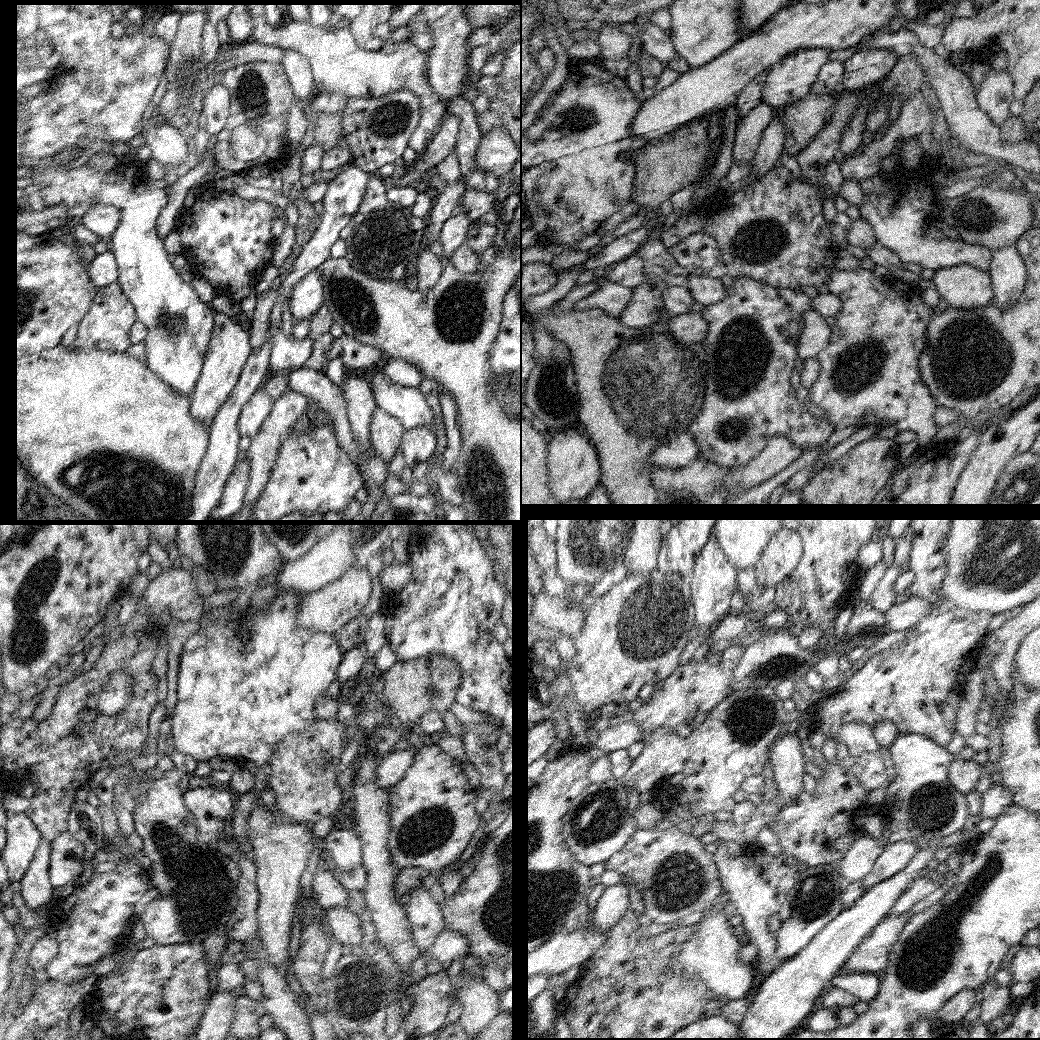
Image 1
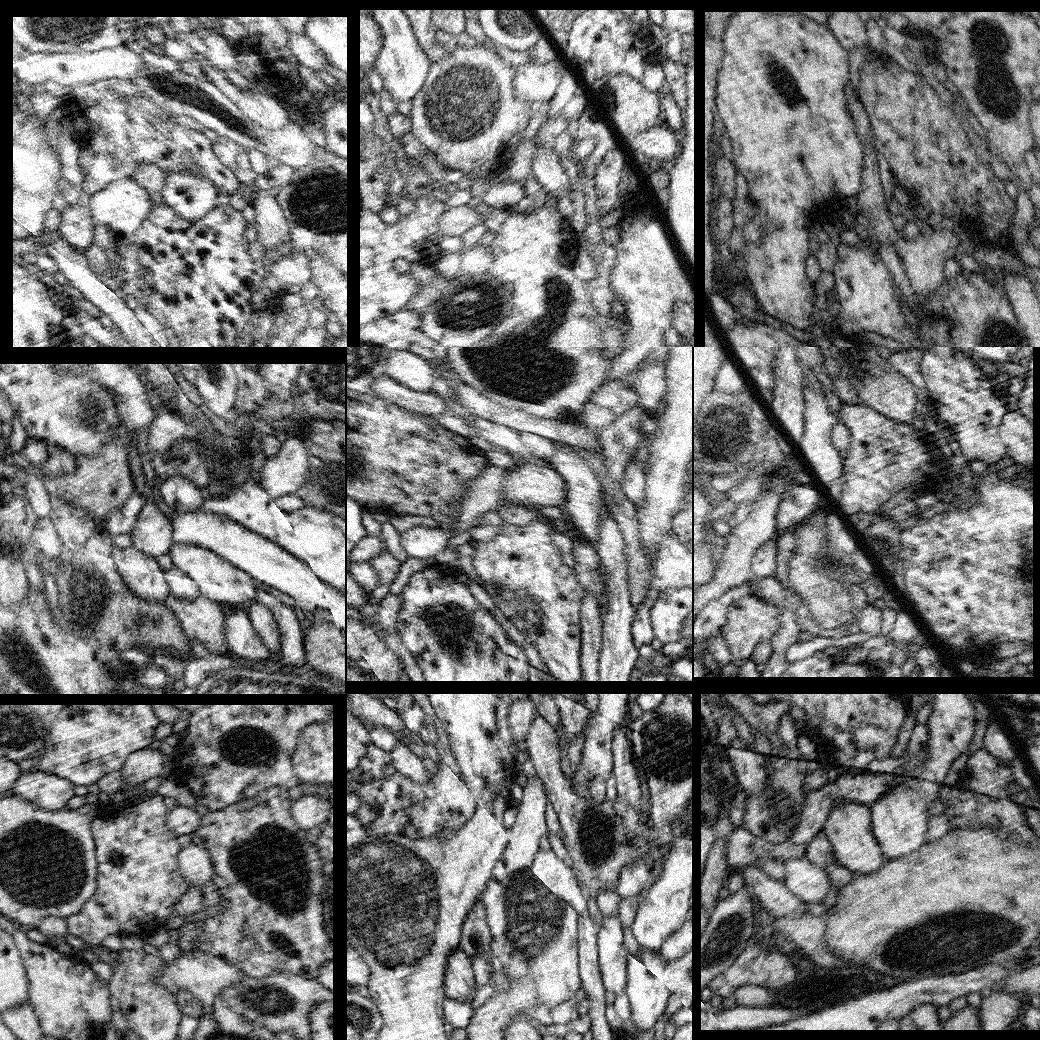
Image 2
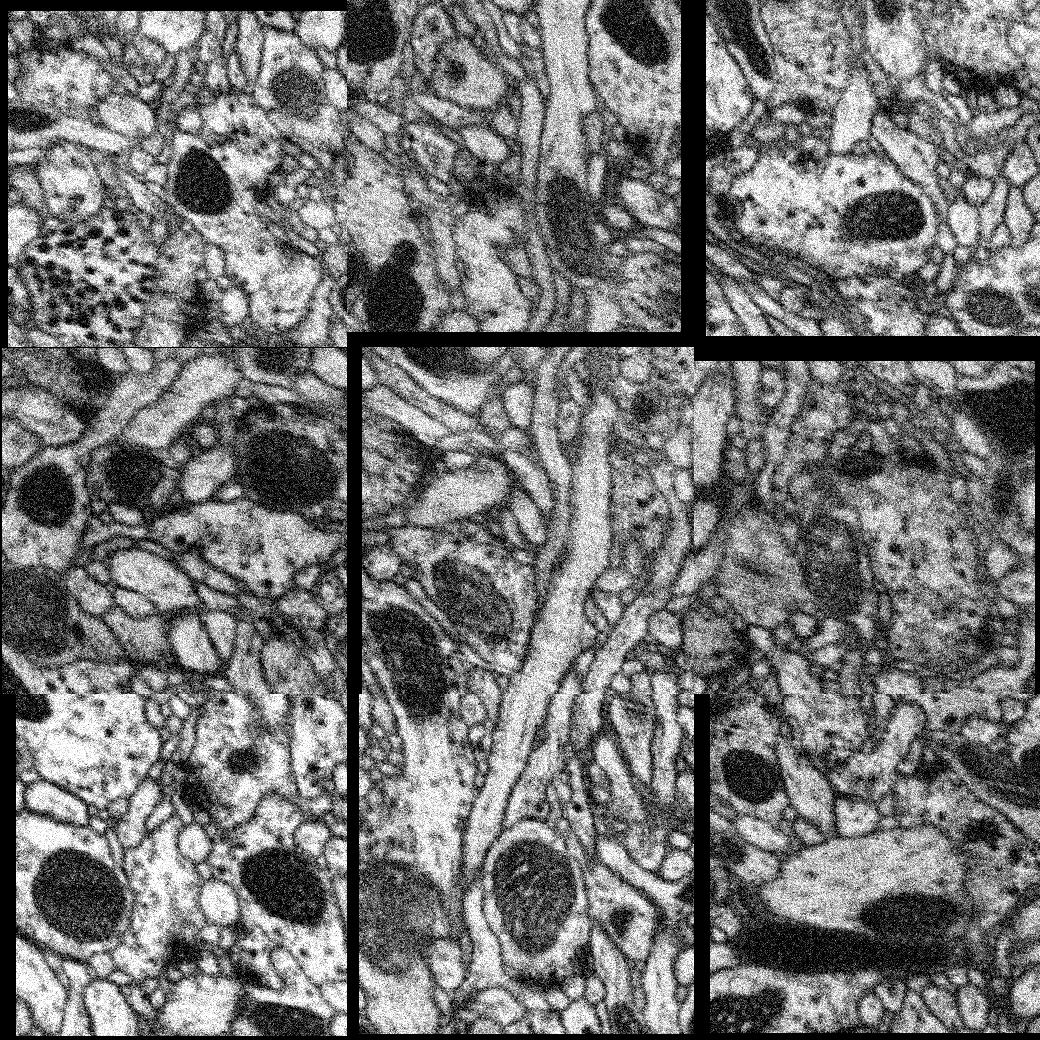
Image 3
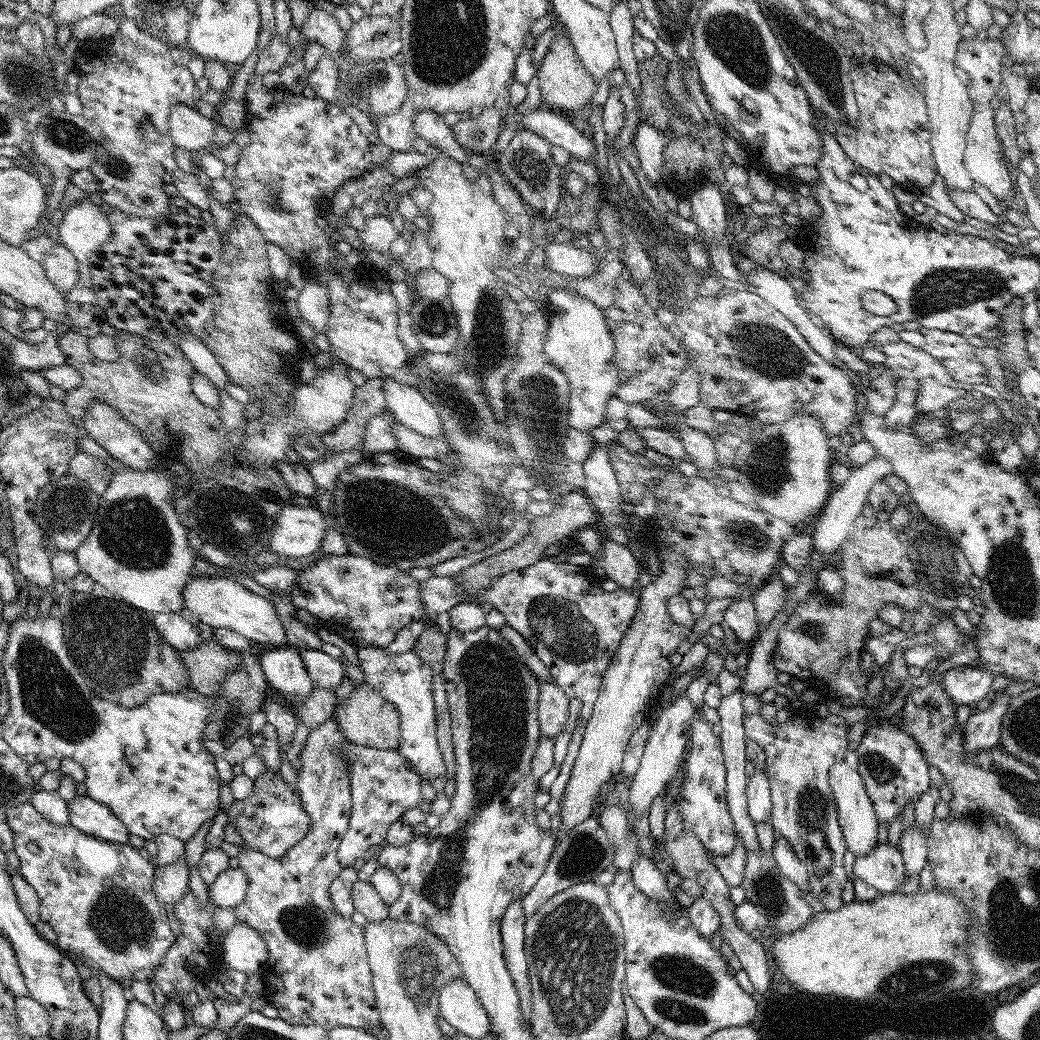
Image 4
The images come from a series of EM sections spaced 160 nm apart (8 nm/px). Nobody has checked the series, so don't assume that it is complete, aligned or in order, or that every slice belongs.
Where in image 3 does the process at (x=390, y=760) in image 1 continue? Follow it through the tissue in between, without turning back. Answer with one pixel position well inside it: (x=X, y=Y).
(x=485, y=147)

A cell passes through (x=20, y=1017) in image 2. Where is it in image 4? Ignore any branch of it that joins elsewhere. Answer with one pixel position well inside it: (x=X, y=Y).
(x=109, y=1039)

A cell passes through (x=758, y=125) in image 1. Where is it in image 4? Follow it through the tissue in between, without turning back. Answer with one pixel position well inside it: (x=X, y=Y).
(x=325, y=671)

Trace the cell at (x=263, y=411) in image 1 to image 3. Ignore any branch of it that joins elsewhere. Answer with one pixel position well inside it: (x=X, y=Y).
(x=765, y=836)

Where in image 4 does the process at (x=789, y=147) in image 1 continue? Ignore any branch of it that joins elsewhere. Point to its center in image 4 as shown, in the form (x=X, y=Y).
(x=205, y=665)

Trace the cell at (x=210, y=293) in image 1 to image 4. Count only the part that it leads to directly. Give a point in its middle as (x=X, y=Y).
(x=860, y=831)

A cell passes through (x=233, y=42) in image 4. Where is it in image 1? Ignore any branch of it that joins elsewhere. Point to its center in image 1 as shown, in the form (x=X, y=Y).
(x=743, y=530)

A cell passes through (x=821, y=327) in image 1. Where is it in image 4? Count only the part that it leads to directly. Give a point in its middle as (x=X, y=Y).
(x=242, y=950)

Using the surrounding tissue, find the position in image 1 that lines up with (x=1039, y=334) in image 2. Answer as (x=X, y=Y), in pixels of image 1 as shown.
(x=35, y=844)

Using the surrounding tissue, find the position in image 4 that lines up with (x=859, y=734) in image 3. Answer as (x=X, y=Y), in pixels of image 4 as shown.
(x=918, y=765)

